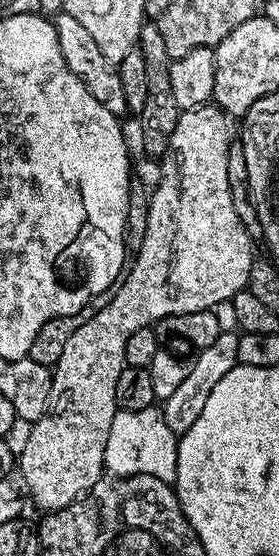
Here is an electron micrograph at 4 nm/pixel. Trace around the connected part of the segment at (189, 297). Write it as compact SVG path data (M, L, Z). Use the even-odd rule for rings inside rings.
M213 103L201 105L199 109L187 109L180 113L179 122L176 123L176 129L172 133L170 148L160 161L160 164L162 164L162 178L159 179L158 186L152 189L152 192L149 194L148 227L144 231L144 243L140 247L140 251L133 254L132 260L129 262L129 265L131 264L130 270L127 273L125 270L120 284L109 294L109 297L111 296L110 302L103 309L96 310L94 314L91 312L87 316L86 322L80 327L76 327L76 331L72 331L72 339L68 339L68 344L65 345L63 353L60 354L58 364L53 366L52 380L50 382L49 410L39 421L33 422L29 426L30 434L27 435L26 442L22 445L22 453L20 449L16 457L17 472L22 472L23 482L21 481L21 484L24 486L24 489L24 484L26 484L26 489L30 492L31 499L42 508L42 511L63 509L72 504L79 497L89 493L91 487L104 476L104 447L108 443L108 427L112 427L112 419L116 412L114 403L116 379L120 379L120 371L126 365L124 346L128 344L129 337L135 331L157 325L160 319L164 319L168 315L180 315L188 311L213 309L216 303L229 301L230 298L236 296L240 290L247 288L250 284L250 268L254 265L256 254L254 254L253 247L250 246L253 245L252 239L248 235L244 223L240 223L240 215L236 215L236 207L232 203L232 191L228 187L228 151L232 144L230 124L232 124L231 118Z

